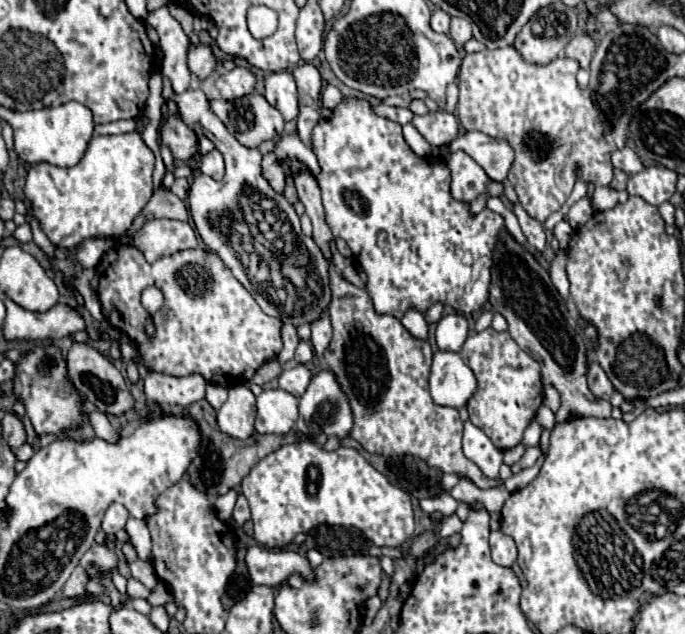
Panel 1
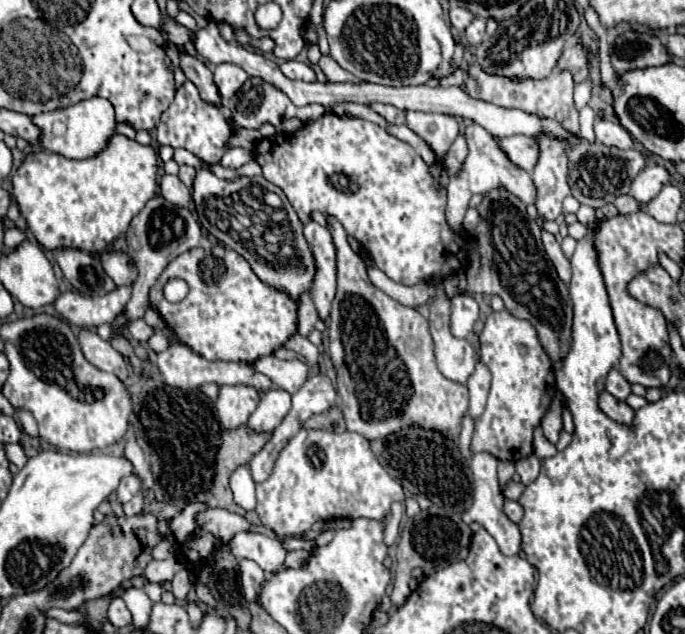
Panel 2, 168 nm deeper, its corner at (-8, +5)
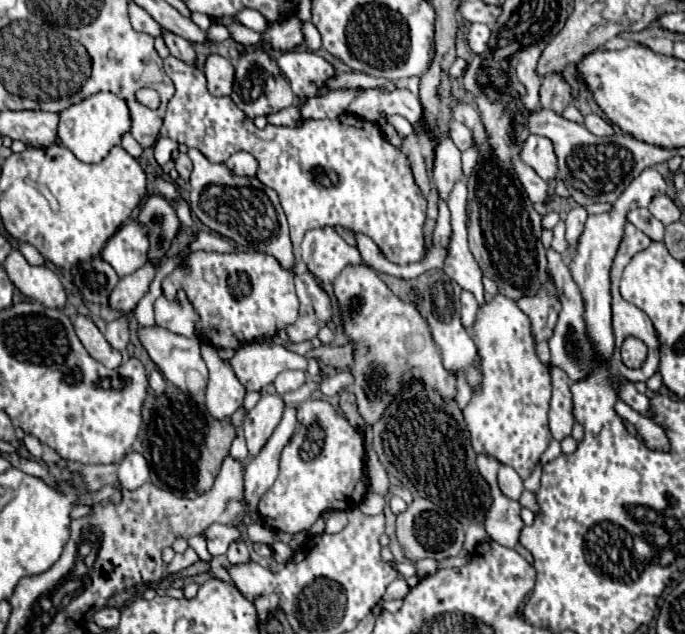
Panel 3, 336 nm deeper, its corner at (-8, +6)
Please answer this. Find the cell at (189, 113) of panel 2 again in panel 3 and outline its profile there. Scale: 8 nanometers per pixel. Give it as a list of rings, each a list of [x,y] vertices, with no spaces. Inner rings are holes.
[[[167,56],[163,60],[163,68],[167,76],[175,84],[175,94],[169,100],[167,114],[161,126],[161,136],[171,138],[179,144],[187,144],[189,148],[197,148],[211,162],[225,162],[233,152],[245,150],[253,154],[259,162],[259,180],[273,188],[279,194],[279,202],[285,210],[289,222],[289,234],[295,252],[299,254],[301,240],[307,230],[321,226],[345,226],[353,232],[361,232],[381,248],[387,260],[395,264],[411,264],[421,262],[425,254],[423,246],[423,224],[425,224],[425,200],[415,186],[413,172],[409,160],[399,148],[393,148],[375,122],[359,120],[359,116],[351,116],[349,112],[341,114],[335,120],[303,120],[299,126],[273,126],[267,124],[263,130],[255,128],[253,120],[241,112],[229,96],[217,98],[211,96],[205,86],[205,74],[201,68],[191,66],[175,56]]]

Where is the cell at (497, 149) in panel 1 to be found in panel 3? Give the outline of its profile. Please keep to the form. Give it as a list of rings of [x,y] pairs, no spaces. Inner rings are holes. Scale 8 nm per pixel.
[[[529,136],[527,142],[523,144],[521,158],[547,182],[559,174],[553,144],[551,144],[551,140],[547,140],[543,136]]]

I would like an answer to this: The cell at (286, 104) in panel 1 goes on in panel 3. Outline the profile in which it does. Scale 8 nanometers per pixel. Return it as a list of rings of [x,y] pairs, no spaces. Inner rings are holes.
[[[289,50],[277,58],[277,64],[285,78],[291,82],[295,96],[317,96],[325,94],[325,82],[335,76],[335,68],[309,50]]]

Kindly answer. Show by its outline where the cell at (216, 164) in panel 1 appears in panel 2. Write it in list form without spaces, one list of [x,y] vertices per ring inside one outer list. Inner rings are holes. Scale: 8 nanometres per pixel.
[[[229,149],[225,155],[223,155],[223,159],[219,161],[219,165],[221,167],[227,167],[227,169],[239,169],[241,165],[245,165],[247,161],[251,161],[253,159],[253,151],[249,151],[249,149]]]

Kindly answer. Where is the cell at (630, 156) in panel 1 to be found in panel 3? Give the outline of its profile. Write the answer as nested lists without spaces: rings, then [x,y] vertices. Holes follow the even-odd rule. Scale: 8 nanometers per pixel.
[[[589,114],[585,116],[585,128],[589,132],[593,132],[595,136],[611,136],[613,134],[613,126],[609,122],[605,122],[601,116],[597,114]]]

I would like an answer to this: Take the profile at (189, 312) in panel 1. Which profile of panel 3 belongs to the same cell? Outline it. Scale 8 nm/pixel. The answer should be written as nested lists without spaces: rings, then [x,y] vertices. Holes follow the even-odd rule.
[[[193,252],[189,256],[189,268],[177,268],[163,280],[163,294],[173,300],[175,292],[183,288],[199,314],[197,332],[203,340],[217,348],[241,348],[257,338],[273,336],[279,328],[287,328],[297,318],[299,300],[293,286],[293,270],[281,268],[281,264],[263,252],[237,252],[237,254],[215,254],[215,252]]]

